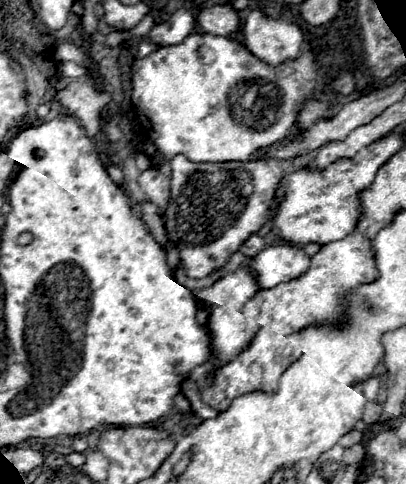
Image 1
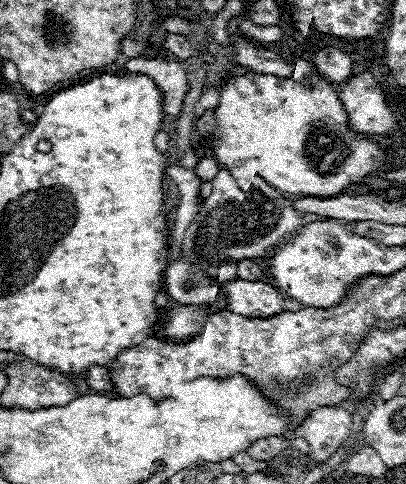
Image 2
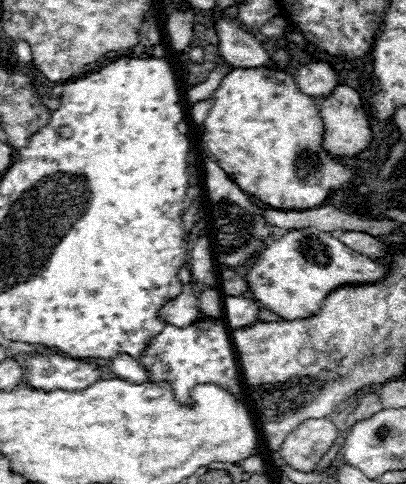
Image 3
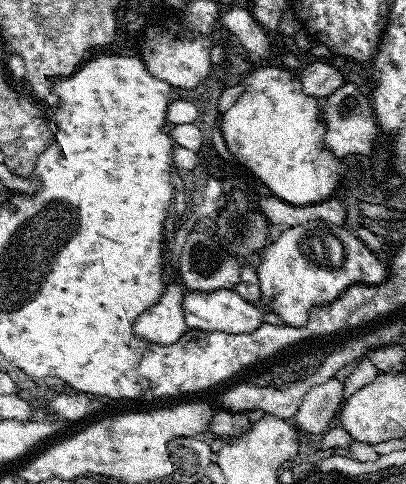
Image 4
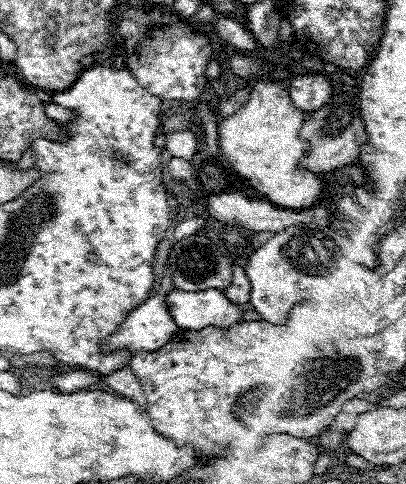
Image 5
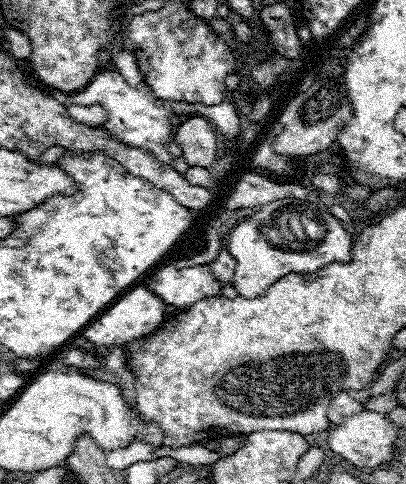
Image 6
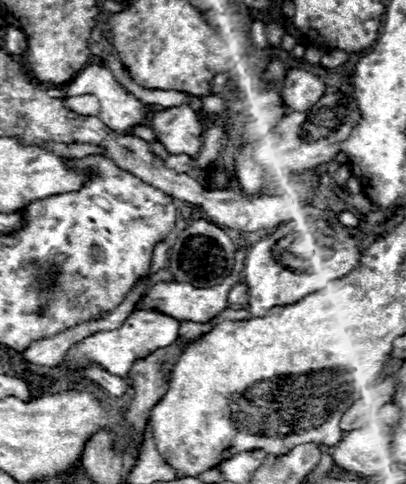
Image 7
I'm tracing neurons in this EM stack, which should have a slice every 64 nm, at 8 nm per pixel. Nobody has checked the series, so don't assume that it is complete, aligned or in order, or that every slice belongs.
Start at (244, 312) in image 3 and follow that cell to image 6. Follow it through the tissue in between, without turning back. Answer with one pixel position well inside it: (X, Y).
(179, 289)

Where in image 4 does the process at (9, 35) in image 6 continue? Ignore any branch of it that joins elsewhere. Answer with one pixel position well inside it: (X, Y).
(17, 66)

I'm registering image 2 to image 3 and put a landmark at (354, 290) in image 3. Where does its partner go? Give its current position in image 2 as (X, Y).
(366, 278)

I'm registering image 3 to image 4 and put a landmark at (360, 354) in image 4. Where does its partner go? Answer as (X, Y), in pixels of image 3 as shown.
(363, 391)

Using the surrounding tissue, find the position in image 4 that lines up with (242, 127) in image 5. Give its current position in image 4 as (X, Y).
(248, 118)

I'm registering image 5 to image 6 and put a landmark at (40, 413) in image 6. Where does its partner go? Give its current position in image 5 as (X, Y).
(49, 432)

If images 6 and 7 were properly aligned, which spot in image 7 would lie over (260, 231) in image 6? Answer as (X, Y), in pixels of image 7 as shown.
(279, 253)

